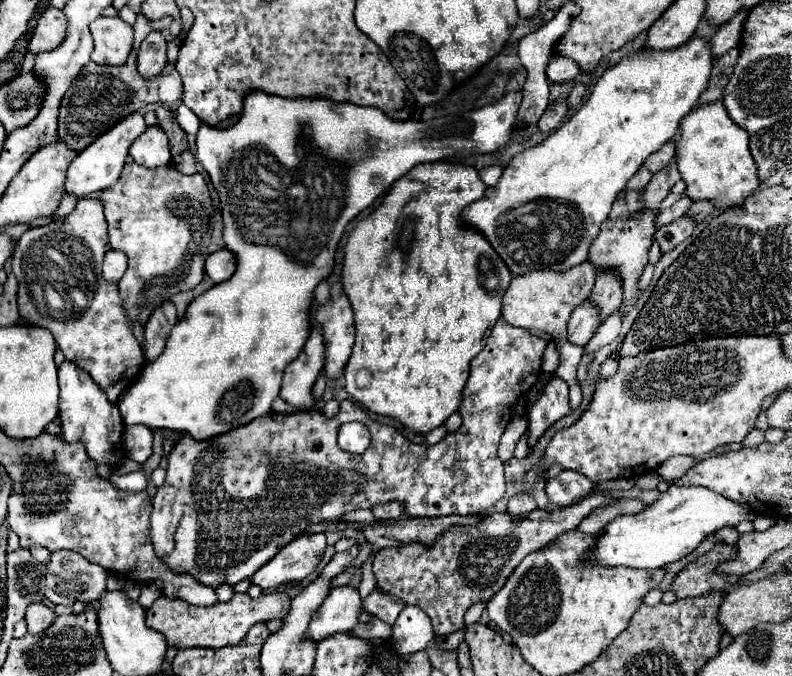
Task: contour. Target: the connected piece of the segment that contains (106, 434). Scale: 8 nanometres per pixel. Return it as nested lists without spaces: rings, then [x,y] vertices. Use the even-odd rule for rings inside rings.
[[[62,363],[58,369],[60,377],[60,425],[66,443],[82,443],[88,457],[96,463],[108,463],[118,465],[124,461],[124,445],[122,445],[122,433],[124,433],[124,421],[120,417],[120,411],[116,405],[108,403],[104,391],[80,371],[74,363]]]

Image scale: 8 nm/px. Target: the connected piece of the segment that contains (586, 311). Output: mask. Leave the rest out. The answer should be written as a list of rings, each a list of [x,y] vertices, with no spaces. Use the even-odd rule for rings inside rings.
[[[584,301],[584,305],[576,307],[576,311],[572,313],[572,317],[568,321],[568,341],[572,345],[584,347],[590,341],[590,337],[596,333],[596,329],[598,329],[596,307],[592,307],[592,303]]]

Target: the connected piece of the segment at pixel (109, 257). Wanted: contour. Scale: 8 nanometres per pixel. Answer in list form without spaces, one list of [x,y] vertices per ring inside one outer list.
[[[110,249],[106,255],[104,255],[104,265],[102,265],[102,271],[104,271],[104,279],[106,281],[120,281],[120,277],[126,273],[128,269],[128,257],[122,253],[122,251],[116,251],[116,249]]]

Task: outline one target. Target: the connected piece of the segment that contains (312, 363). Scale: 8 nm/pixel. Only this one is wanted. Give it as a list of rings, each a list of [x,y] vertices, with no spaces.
[[[312,327],[300,355],[286,367],[280,397],[294,405],[308,409],[314,405],[312,385],[324,367],[324,343],[322,333]]]

